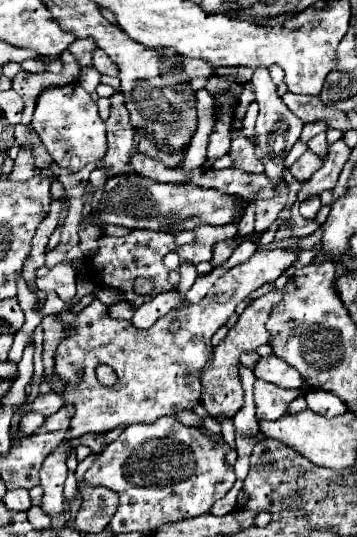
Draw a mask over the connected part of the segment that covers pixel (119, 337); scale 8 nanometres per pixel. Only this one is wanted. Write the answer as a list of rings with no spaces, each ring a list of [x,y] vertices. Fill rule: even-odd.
[[[258,249],[246,263],[240,263],[224,273],[198,305],[174,309],[160,317],[150,329],[136,329],[130,321],[112,319],[108,315],[108,307],[98,299],[84,307],[72,323],[70,335],[56,349],[54,373],[68,381],[70,387],[66,389],[64,399],[76,407],[76,415],[70,421],[66,439],[46,457],[42,465],[40,479],[44,499],[40,509],[50,517],[64,513],[62,489],[68,475],[66,459],[74,449],[70,443],[72,439],[88,433],[100,433],[98,429],[112,431],[120,425],[152,423],[162,415],[174,415],[176,407],[192,409],[200,403],[200,375],[212,361],[212,335],[228,321],[240,301],[262,285],[274,283],[296,261],[298,251],[294,249]],[[172,321],[180,323],[178,331],[170,331]],[[100,363],[106,363],[116,371],[118,379],[114,387],[104,387],[96,379],[96,367]],[[78,369],[84,371],[82,377],[78,377]]]

